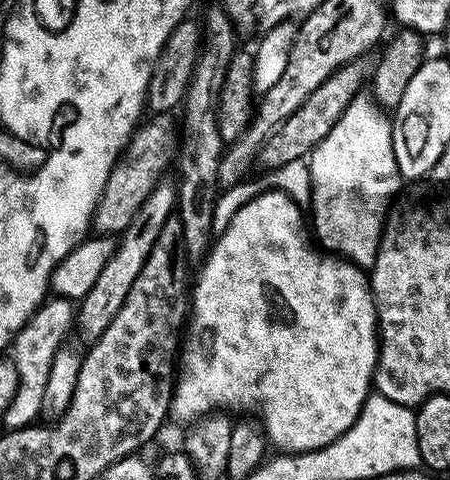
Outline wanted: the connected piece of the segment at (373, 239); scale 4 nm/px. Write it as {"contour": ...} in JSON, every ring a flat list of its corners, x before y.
{"contour":[[359,93,353,98,339,121,335,121,335,129,319,141,307,161,296,159,279,169,265,171,262,176,266,190,281,191,300,207,307,206,313,186,311,231,316,242,326,252,348,259,362,269,372,268,386,212,403,180,395,165,390,116,368,94]]}

